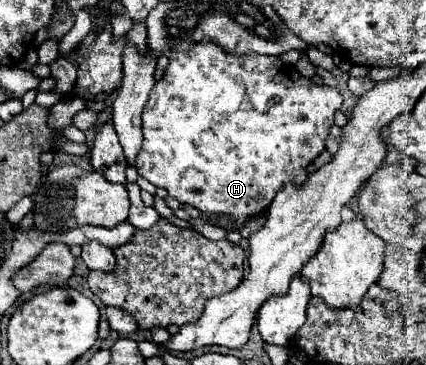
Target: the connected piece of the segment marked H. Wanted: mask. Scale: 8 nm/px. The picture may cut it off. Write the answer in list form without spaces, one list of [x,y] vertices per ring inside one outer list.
[[[202,39],[198,43],[192,43],[186,53],[170,53],[170,65],[164,71],[164,77],[160,81],[156,81],[156,85],[150,91],[150,99],[142,111],[142,149],[136,155],[136,171],[140,177],[148,179],[152,185],[162,187],[168,191],[170,197],[178,199],[180,203],[188,203],[192,207],[196,207],[198,211],[202,211],[204,215],[208,215],[210,219],[214,217],[226,217],[230,223],[226,225],[228,229],[238,231],[240,227],[244,227],[248,223],[250,217],[258,217],[264,215],[272,203],[272,199],[276,197],[278,191],[282,191],[288,183],[292,185],[304,185],[308,173],[308,165],[324,151],[324,141],[326,135],[330,131],[330,127],[334,125],[334,111],[338,111],[342,105],[342,95],[336,87],[328,87],[328,85],[316,85],[312,79],[302,77],[294,65],[284,63],[280,57],[272,57],[272,55],[254,55],[254,53],[246,53],[246,55],[232,55],[228,51],[224,51],[222,47],[218,47],[212,39]]]

